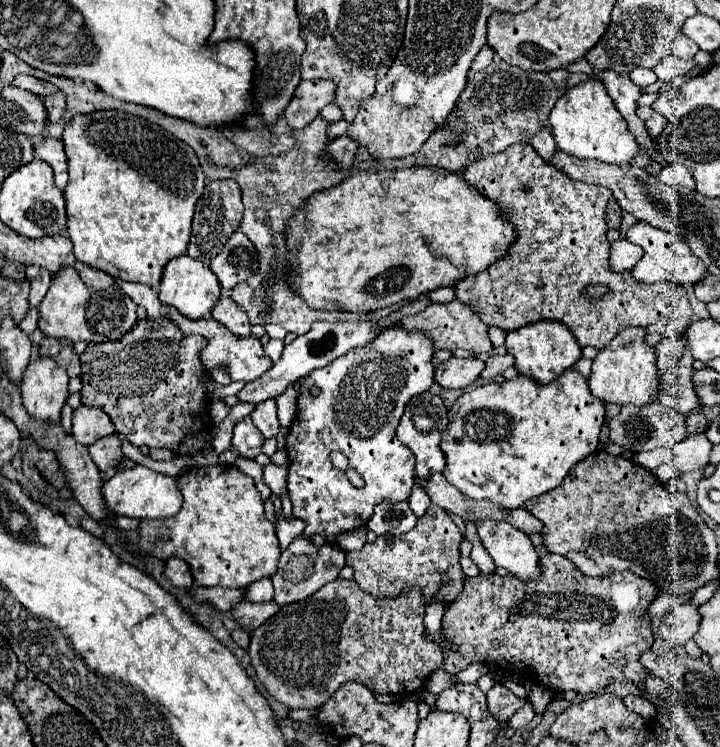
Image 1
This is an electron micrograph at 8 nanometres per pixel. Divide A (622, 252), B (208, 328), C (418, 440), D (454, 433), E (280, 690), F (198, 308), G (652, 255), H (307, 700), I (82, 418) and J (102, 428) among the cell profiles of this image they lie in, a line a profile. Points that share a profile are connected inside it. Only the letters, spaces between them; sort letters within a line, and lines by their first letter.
A
B
C
D
E H
F
G
I J

